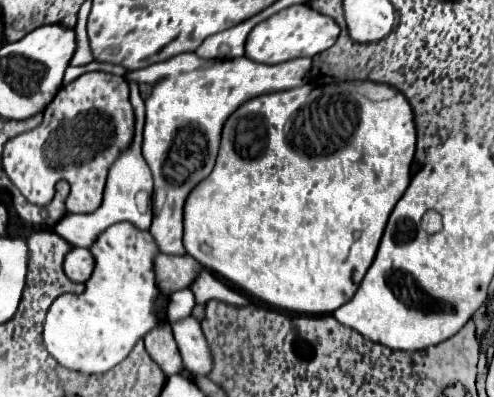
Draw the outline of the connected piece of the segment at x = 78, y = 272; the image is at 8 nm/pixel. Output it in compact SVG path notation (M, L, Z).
M73 248L63 262L63 270L73 282L87 282L93 272L93 266L95 262L87 248Z

